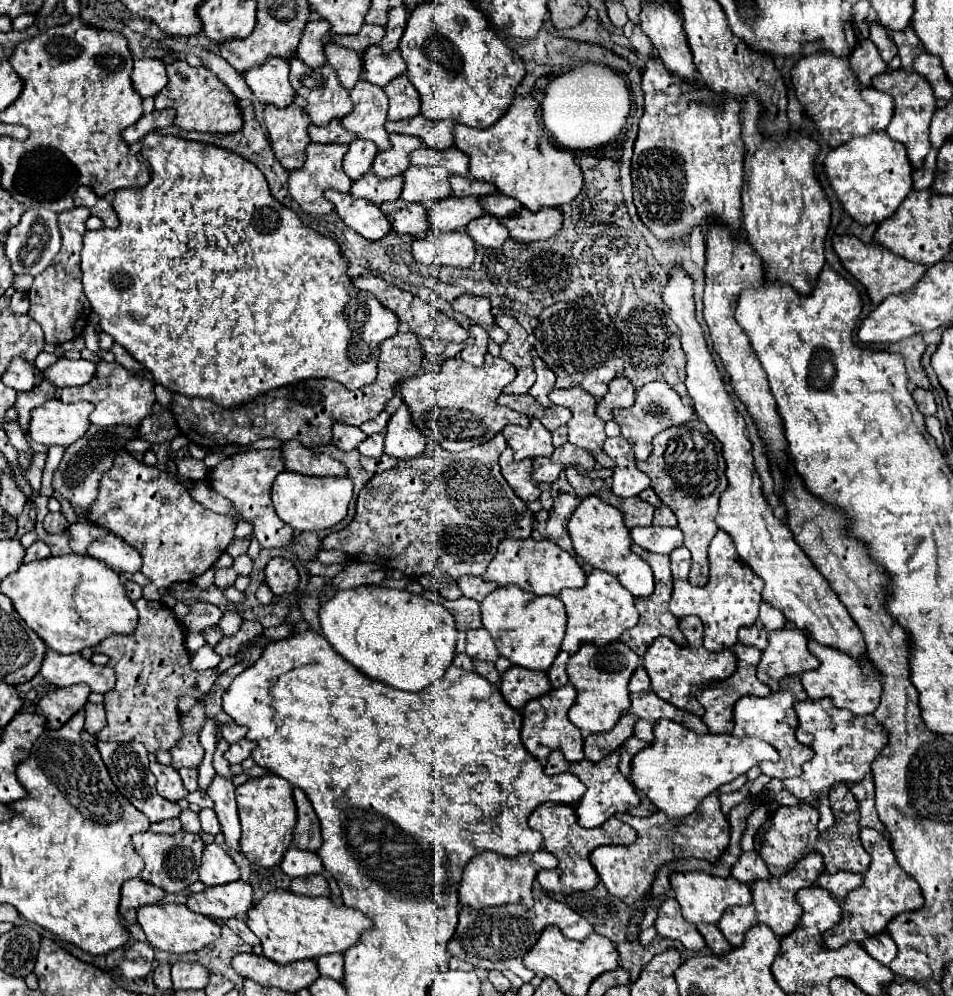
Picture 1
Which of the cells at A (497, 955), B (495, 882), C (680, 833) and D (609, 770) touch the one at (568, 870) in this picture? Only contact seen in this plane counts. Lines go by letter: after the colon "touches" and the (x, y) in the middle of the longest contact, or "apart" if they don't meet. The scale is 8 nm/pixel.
A: touches (547, 893)
B: touches (548, 868)
C: touches (612, 844)
D: touches (591, 827)

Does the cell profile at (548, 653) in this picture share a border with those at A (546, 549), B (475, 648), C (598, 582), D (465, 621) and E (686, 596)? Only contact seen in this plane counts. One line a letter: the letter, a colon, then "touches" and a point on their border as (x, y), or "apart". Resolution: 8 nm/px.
A: touches (528, 590)
B: touches (493, 640)
C: touches (566, 620)
D: touches (480, 614)
E: apart

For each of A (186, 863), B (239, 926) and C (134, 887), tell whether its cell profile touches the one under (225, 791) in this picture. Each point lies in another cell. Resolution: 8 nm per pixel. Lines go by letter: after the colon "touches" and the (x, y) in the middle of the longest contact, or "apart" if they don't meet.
A: apart
B: apart
C: apart

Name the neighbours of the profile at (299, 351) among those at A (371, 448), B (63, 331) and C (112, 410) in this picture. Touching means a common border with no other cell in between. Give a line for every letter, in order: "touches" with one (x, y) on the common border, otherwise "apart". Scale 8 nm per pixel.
A: apart
B: touches (81, 273)
C: touches (151, 374)

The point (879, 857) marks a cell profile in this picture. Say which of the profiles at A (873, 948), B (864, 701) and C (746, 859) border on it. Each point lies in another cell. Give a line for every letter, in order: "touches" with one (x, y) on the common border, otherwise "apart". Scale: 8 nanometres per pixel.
A: touches (873, 935)
B: apart
C: apart

